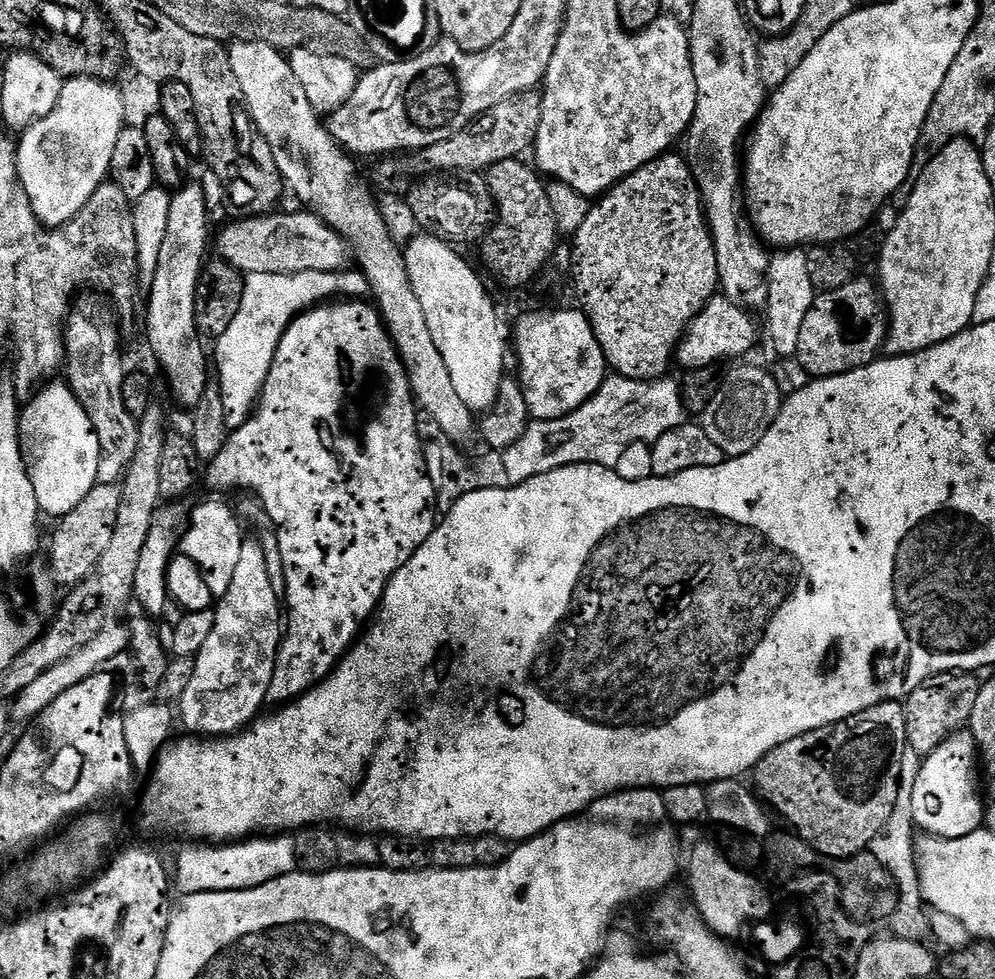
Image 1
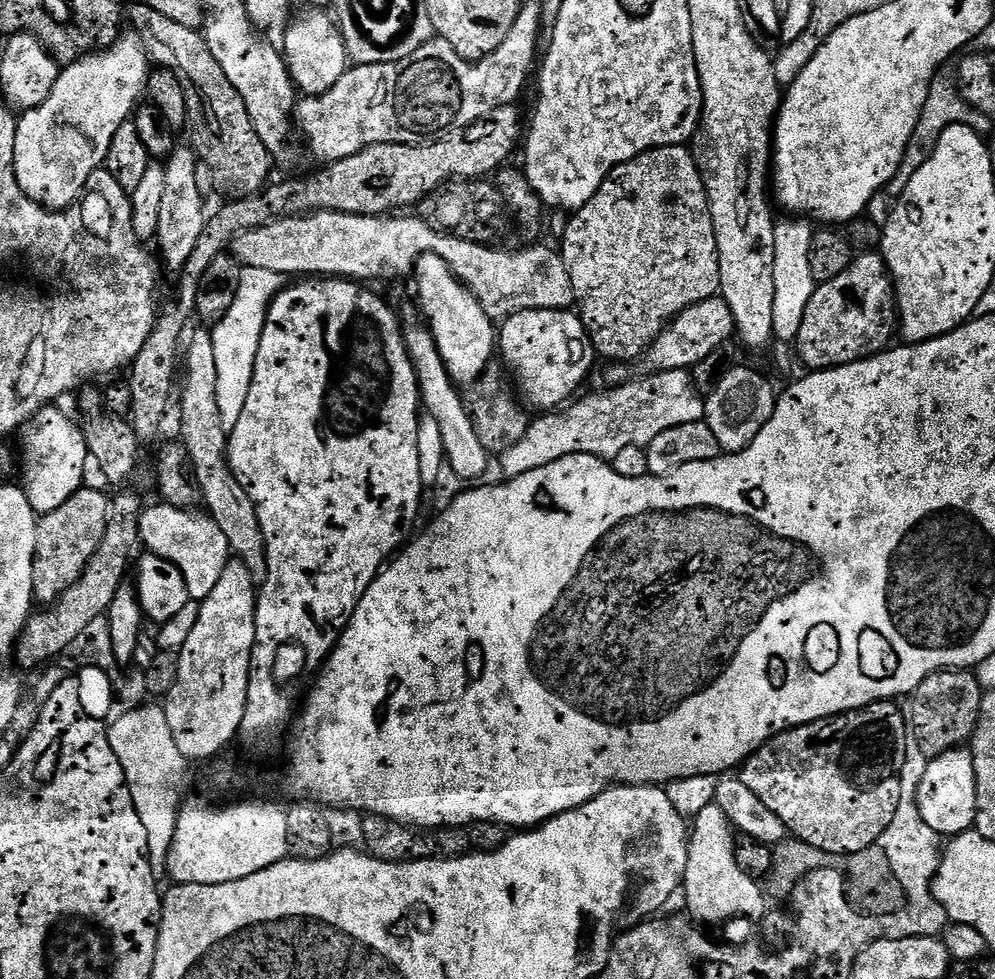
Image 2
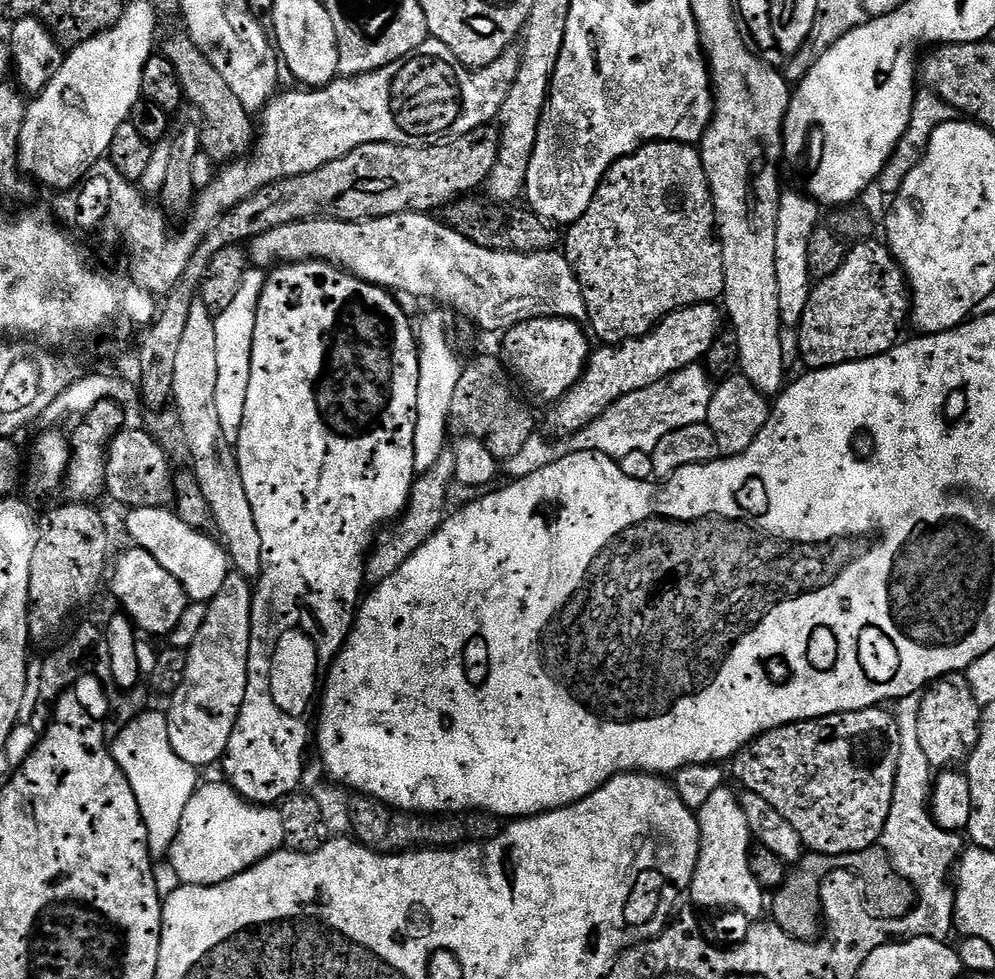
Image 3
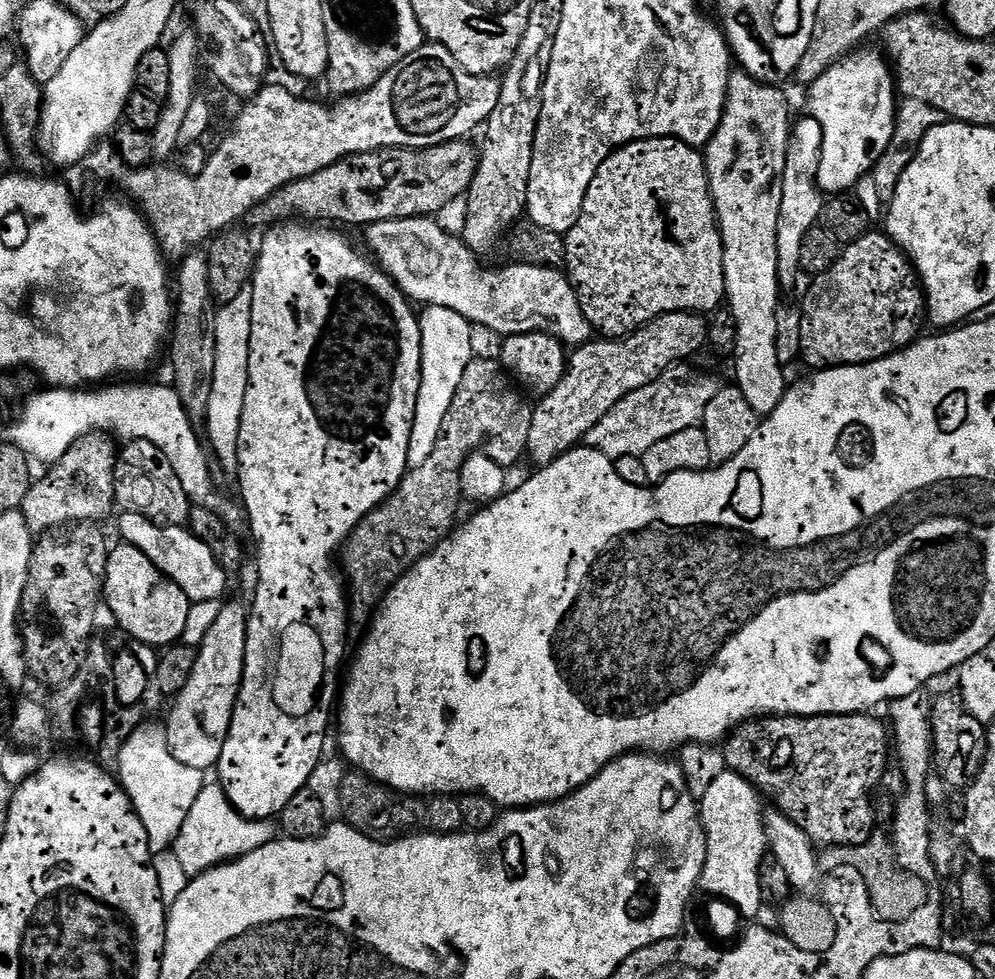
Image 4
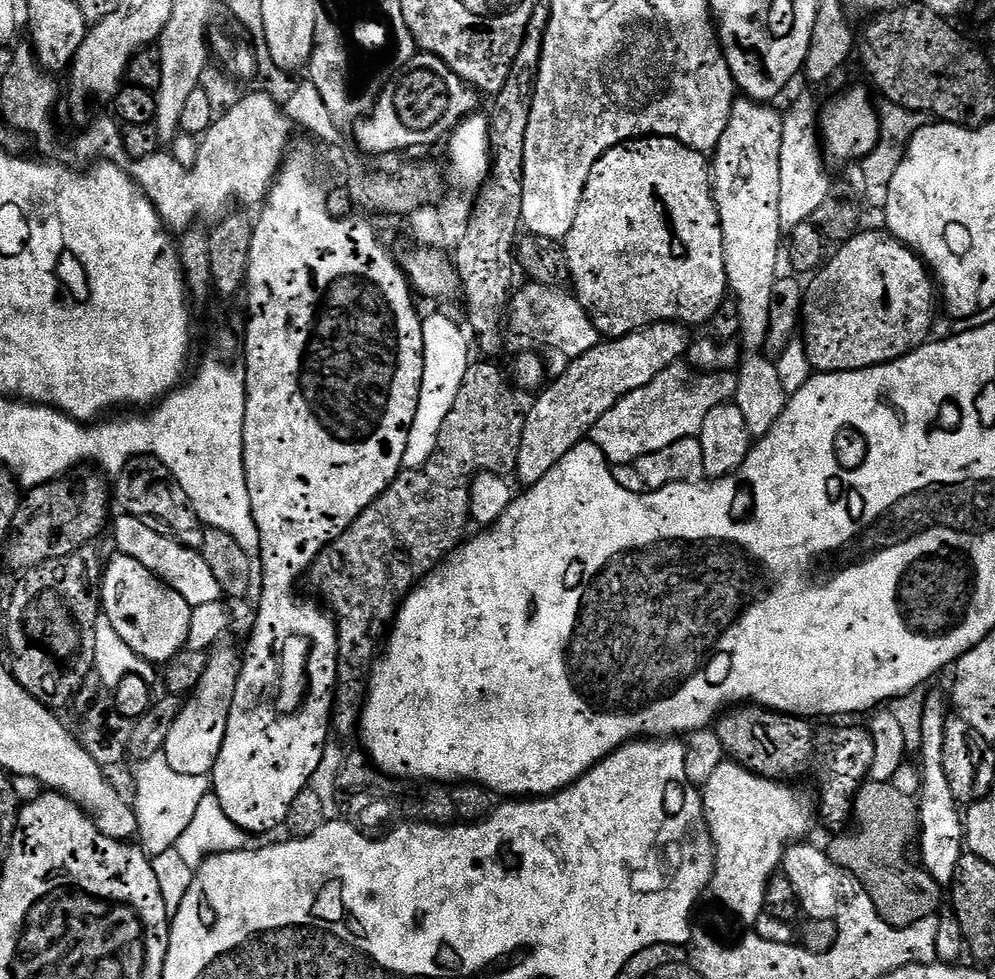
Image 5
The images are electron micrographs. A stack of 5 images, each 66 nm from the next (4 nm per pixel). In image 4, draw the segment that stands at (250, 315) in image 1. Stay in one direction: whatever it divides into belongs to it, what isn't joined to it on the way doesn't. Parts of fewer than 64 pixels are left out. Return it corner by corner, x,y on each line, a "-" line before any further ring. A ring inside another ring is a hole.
246,287
234,302
223,305
216,313
216,357
214,358
214,378
208,403
208,436
216,456
226,467
237,467
238,430
242,418
242,406
248,385
250,366
250,310
252,309
252,290

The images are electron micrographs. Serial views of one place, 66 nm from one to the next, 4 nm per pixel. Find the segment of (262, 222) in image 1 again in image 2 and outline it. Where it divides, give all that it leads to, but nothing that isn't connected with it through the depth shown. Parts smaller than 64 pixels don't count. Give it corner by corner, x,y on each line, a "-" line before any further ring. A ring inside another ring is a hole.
309,212
303,216
282,216
271,220
266,226
250,230
246,234
242,234
236,239
234,245
234,255
240,261
244,268
253,268
254,270
274,270
274,274
291,278
291,276
300,276
296,278
351,278
357,282
372,282
368,280
396,280
399,276
413,275
418,258
422,258
431,252
438,258
442,258
442,262
446,262
452,267
452,272
457,276
468,290
478,298
478,302
486,310
486,314
494,322
503,322
508,316
518,314
519,311
524,310
550,310
555,309
571,309
574,304
574,297
572,294
572,279
564,265
564,257
559,251
556,252
552,248
530,248
522,252
499,252
496,246
489,246
487,244
475,244
469,240
463,240
457,236
446,232
436,232
426,221
421,220
419,215
404,214
401,220
388,220
392,218
385,218
384,216
355,216
354,214
346,214
345,212

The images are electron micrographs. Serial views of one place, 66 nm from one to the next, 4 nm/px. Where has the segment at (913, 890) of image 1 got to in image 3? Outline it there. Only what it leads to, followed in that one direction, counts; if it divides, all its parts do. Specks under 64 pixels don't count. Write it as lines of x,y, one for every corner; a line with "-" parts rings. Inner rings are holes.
921,691
904,695
902,699
895,701
892,710
899,732
898,773
895,775
890,815
879,843
879,847
892,854
896,868
915,882
917,892
922,892
919,894
922,902
920,910
914,912
910,918
894,924
884,924
884,928
904,932
904,940
932,937
936,941
946,942
951,932
954,932
956,912
956,893
950,877
966,844
959,833
944,831
932,820
930,799
934,769
919,744
918,731
923,696

